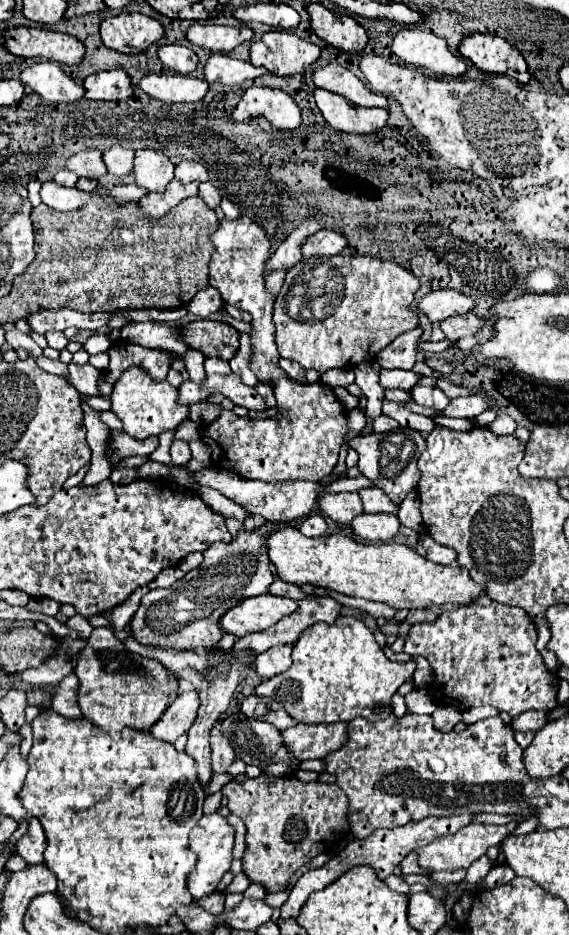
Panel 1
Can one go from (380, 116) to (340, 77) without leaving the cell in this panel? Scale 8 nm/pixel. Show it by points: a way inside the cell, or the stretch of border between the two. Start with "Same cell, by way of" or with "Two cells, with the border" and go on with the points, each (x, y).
Two cells, with the border (316, 88), (335, 92), (358, 106), (388, 109)

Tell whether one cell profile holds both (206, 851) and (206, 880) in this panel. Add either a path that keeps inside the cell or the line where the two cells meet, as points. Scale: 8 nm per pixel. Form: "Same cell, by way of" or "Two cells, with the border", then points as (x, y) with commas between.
Same cell, by way of (207, 866)

